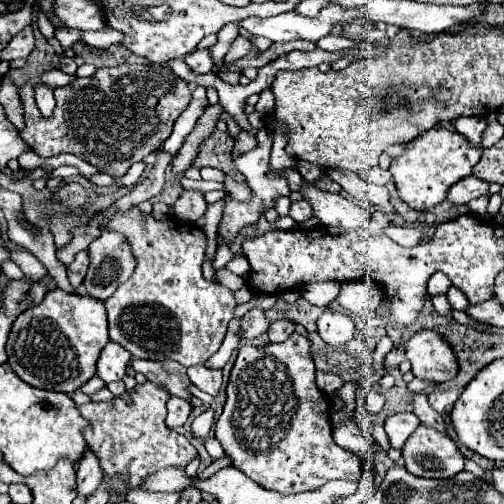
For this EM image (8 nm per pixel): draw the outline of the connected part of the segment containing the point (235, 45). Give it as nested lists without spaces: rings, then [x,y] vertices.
[[[238,35],[238,37],[232,41],[230,51],[228,51],[228,53],[226,53],[226,57],[224,57],[224,63],[234,63],[236,59],[244,57],[250,49],[252,49],[252,43],[250,43],[244,35]]]

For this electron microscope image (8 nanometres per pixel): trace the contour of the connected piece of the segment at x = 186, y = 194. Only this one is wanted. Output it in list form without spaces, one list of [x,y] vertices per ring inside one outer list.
[[[182,191],[178,201],[174,203],[174,215],[184,223],[196,223],[206,211],[206,201],[202,191]]]

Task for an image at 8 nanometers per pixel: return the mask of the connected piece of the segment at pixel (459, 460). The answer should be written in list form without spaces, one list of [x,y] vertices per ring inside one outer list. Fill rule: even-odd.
[[[418,425],[418,431],[410,435],[402,447],[404,465],[416,477],[454,477],[464,469],[464,457],[456,443],[432,427]]]

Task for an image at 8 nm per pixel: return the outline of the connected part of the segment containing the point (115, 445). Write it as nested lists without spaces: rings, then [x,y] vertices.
[[[152,381],[136,385],[120,397],[104,403],[86,403],[80,405],[82,417],[90,423],[84,429],[84,439],[88,447],[98,455],[102,471],[106,477],[124,475],[130,481],[130,489],[138,489],[138,483],[150,475],[150,471],[158,471],[162,467],[186,467],[188,461],[196,457],[196,449],[192,443],[166,427],[166,403],[170,393]]]

